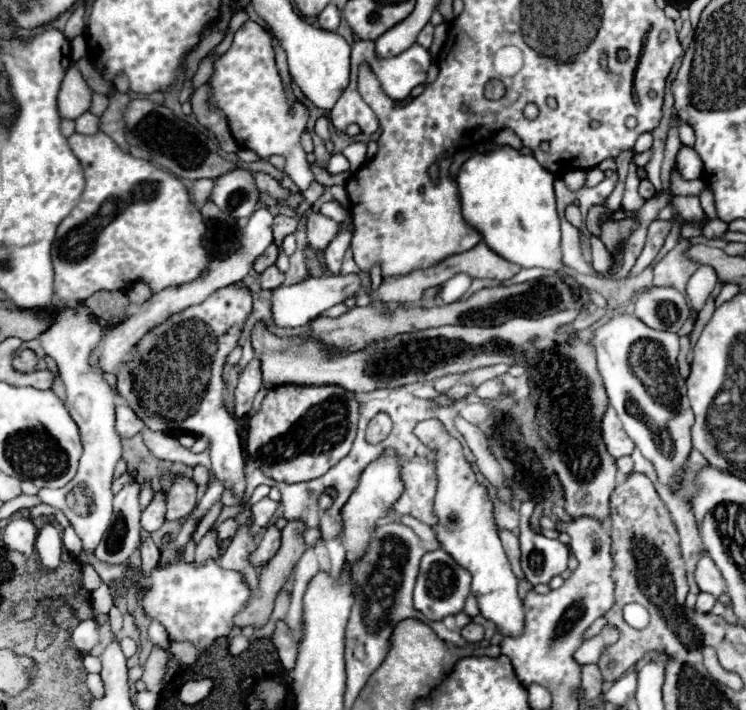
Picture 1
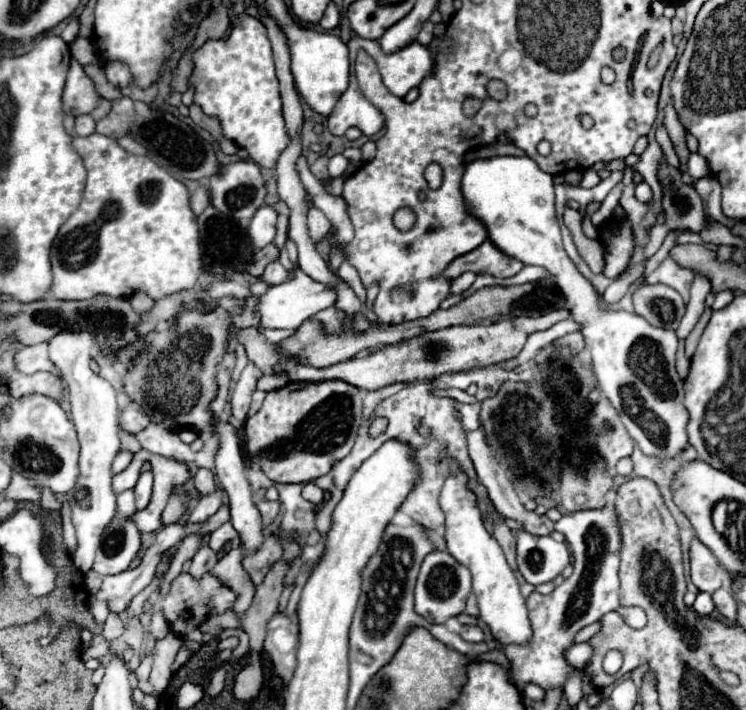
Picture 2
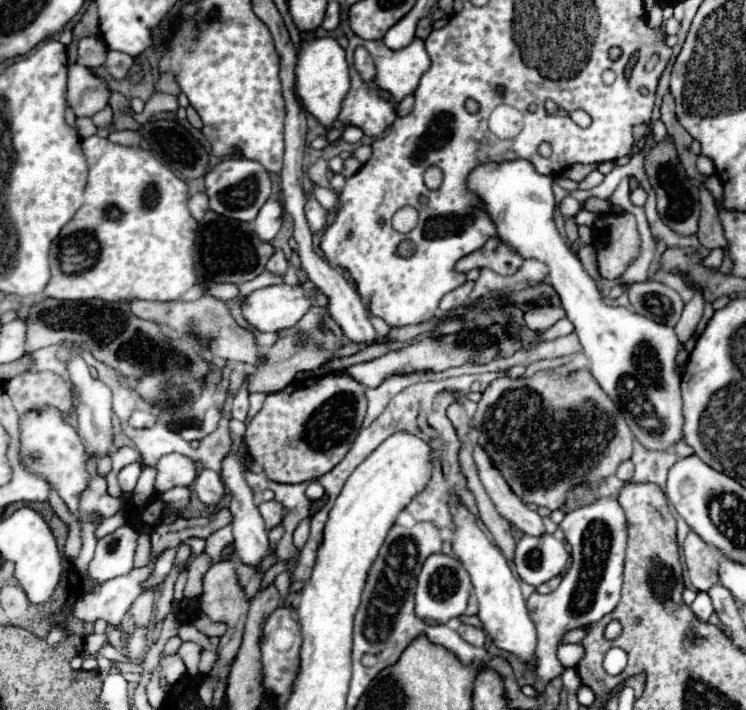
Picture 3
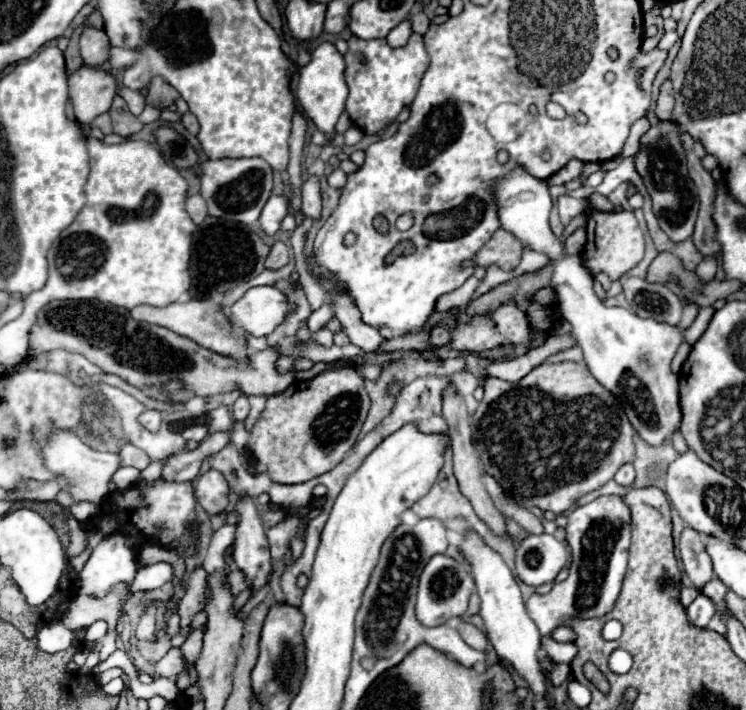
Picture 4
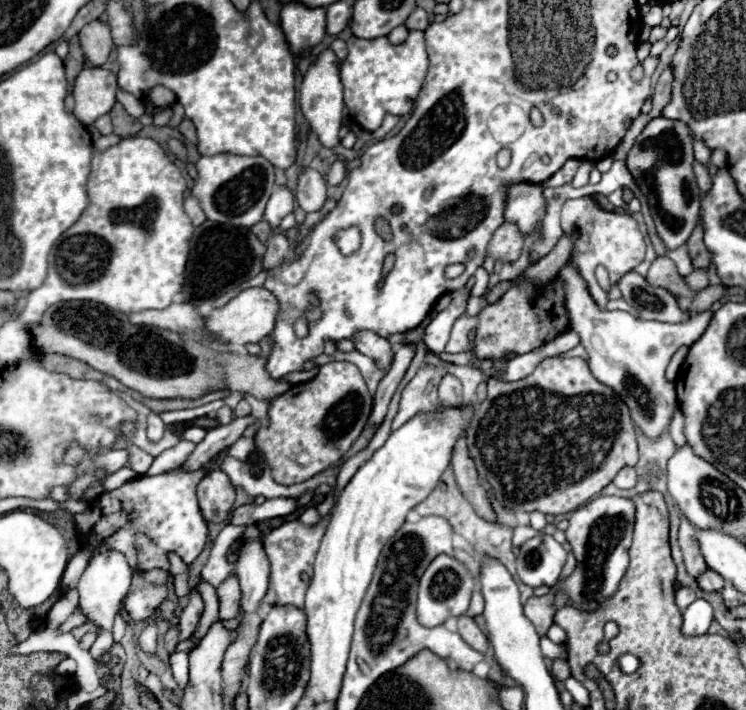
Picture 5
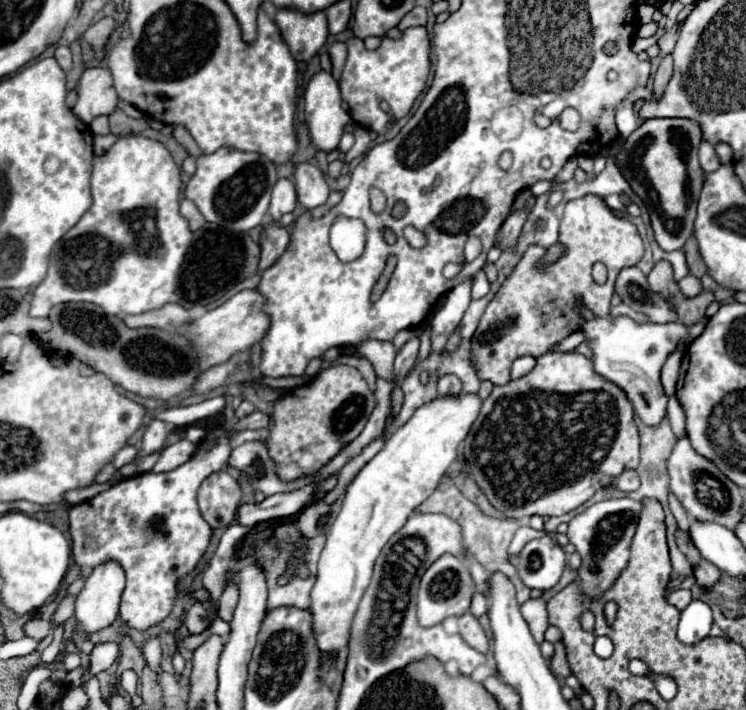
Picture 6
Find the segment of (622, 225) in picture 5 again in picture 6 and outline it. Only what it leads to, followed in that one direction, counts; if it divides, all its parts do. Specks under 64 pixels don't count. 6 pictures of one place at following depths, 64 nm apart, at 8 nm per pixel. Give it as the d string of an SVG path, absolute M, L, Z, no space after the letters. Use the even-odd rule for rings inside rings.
M584 196L566 204L560 222L560 242L566 246L566 252L546 270L536 270L536 262L546 250L530 246L510 278L486 306L472 342L472 360L480 380L506 384L510 382L510 364L516 358L526 354L538 358L570 332L580 330L582 316L576 310L576 300L582 300L596 316L608 316L616 276L620 270L636 266L644 256L644 244L636 226L616 216L598 196ZM596 262L608 268L608 282L604 286L592 280L592 266Z

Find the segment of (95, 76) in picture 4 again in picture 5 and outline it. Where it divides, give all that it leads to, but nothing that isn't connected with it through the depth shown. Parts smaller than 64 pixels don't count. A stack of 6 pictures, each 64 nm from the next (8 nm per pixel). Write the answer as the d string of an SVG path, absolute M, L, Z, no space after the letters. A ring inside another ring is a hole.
M84 68L74 80L74 116L90 126L98 116L108 114L116 102L116 76L104 68Z

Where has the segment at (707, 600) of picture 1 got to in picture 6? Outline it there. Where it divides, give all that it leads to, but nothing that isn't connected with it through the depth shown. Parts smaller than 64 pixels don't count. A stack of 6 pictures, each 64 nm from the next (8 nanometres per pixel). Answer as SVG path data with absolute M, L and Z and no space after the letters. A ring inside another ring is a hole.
M694 600L680 614L678 640L684 644L696 644L710 634L710 626L712 626L710 606L702 600Z

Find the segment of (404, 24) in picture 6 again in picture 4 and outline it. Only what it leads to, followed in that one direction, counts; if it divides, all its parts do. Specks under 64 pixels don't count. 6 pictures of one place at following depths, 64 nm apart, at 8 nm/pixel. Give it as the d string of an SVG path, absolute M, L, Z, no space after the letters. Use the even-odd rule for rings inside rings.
M418 12L418 14L412 16L412 30L416 34L422 34L424 36L428 32L428 26L430 26L430 20L428 20L428 16L424 12Z

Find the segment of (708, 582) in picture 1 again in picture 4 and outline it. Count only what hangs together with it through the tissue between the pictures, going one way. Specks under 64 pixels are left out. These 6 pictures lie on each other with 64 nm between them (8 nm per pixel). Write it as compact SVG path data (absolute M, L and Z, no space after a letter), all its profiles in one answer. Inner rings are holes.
M688 526L684 528L682 538L680 538L680 554L682 554L686 576L692 580L692 584L698 590L702 590L714 578L714 568L706 552L704 538Z

